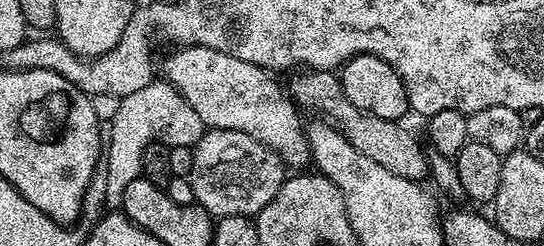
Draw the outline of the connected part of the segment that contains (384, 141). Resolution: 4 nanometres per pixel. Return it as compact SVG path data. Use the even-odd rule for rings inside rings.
M297 70L292 73L287 84L287 92L293 104L298 109L314 108L322 112L322 117L328 118L363 154L371 158L371 162L379 162L383 170L391 170L399 178L407 178L418 182L424 181L427 176L425 156L421 146L417 146L417 140L409 132L404 132L394 121L378 116L370 116L367 112L360 112L354 104L351 104L343 94L341 81L333 72L314 72L312 70ZM330 116L330 117L329 117Z

